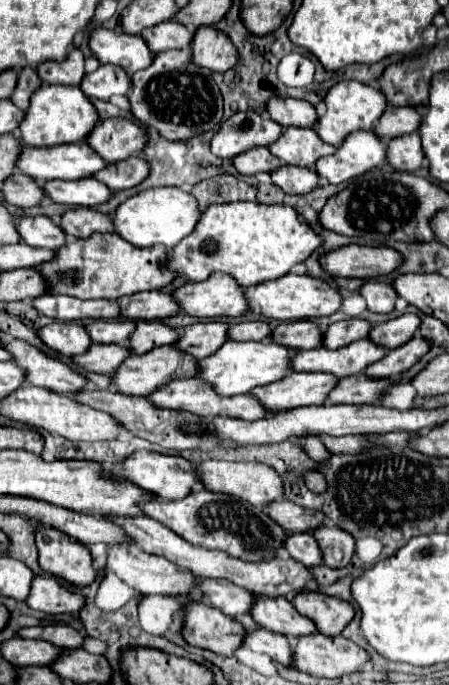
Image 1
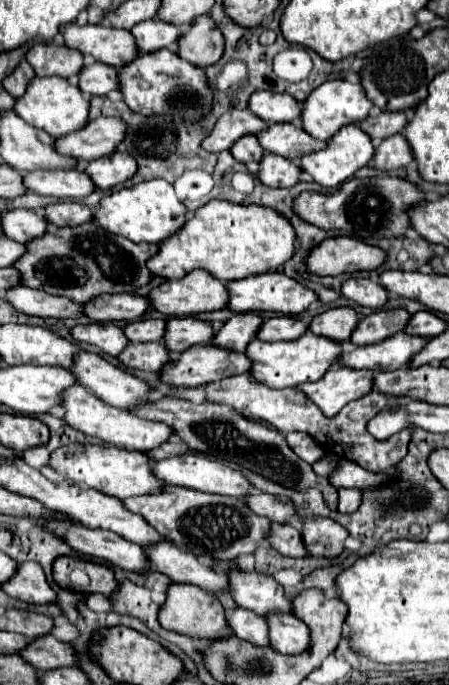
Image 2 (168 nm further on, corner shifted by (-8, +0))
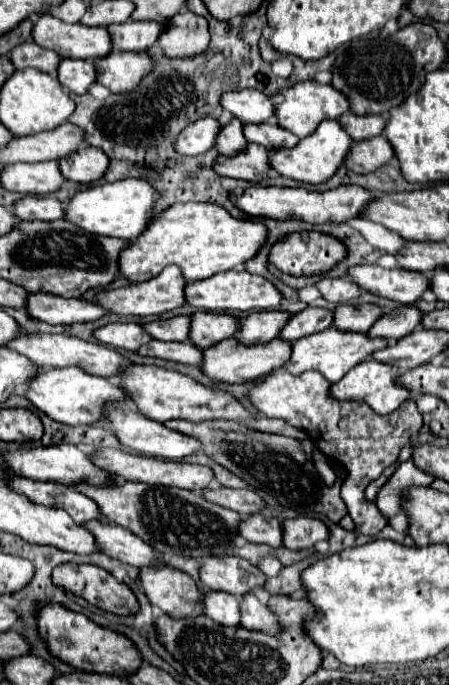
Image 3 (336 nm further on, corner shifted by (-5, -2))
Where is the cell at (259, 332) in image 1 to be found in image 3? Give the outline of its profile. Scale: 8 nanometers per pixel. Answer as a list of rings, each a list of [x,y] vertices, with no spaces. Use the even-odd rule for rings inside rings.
[[[305,308],[289,318],[289,322],[281,328],[279,338],[295,342],[313,332],[321,332],[329,328],[333,322],[333,312],[325,308]]]

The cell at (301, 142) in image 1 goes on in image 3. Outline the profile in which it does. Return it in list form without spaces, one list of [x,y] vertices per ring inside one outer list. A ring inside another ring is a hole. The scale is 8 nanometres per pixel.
[[[263,122],[263,124],[247,124],[243,126],[243,134],[247,142],[261,144],[267,150],[279,150],[279,148],[293,148],[299,144],[299,138],[291,134],[289,130],[281,128],[277,122]]]

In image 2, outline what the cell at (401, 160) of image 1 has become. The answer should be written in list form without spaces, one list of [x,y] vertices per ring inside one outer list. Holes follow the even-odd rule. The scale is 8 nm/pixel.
[[[394,134],[378,144],[372,166],[376,170],[396,170],[396,168],[404,168],[412,160],[414,156],[410,152],[406,138],[402,134]]]

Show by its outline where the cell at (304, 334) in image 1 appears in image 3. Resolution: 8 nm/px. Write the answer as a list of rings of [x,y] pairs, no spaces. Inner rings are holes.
[[[341,304],[333,312],[333,326],[341,332],[367,332],[381,314],[383,310],[375,304]]]

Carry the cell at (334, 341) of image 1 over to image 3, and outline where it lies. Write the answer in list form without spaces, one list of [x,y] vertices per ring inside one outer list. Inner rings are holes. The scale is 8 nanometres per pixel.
[[[397,306],[391,312],[385,312],[369,330],[369,338],[387,338],[387,340],[399,340],[407,334],[411,334],[419,324],[421,312],[413,306]]]

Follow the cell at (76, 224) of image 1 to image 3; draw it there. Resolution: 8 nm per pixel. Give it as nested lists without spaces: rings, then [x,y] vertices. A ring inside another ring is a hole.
[[[25,196],[15,204],[15,216],[19,220],[61,220],[65,218],[65,208],[57,198],[37,198],[37,196]]]

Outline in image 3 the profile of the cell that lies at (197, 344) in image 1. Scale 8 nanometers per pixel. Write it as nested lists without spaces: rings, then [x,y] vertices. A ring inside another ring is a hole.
[[[279,310],[253,312],[245,320],[241,320],[235,338],[239,342],[243,342],[245,346],[267,344],[273,338],[277,338],[277,332],[283,328],[283,324],[289,320],[289,316],[291,314],[279,312]]]

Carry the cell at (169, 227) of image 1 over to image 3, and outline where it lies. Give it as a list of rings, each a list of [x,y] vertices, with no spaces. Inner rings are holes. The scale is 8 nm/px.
[[[125,178],[123,182],[95,184],[87,190],[77,192],[65,210],[65,218],[91,234],[115,236],[133,242],[153,220],[155,200],[157,192],[153,190],[153,186],[147,186],[147,182],[143,182],[141,178]]]

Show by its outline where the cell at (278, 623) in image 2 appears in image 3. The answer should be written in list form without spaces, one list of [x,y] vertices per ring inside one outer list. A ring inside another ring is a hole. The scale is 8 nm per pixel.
[[[255,594],[241,598],[241,624],[247,630],[263,632],[267,636],[279,636],[283,632],[277,614],[267,604],[261,604]]]

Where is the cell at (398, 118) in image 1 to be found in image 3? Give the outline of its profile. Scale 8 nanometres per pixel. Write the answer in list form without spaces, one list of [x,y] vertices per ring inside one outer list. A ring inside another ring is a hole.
[[[347,112],[347,114],[343,114],[343,118],[339,118],[339,124],[345,128],[345,132],[349,132],[349,136],[355,142],[359,142],[365,138],[383,134],[387,120],[383,116],[371,116],[371,114],[357,116],[353,112]]]

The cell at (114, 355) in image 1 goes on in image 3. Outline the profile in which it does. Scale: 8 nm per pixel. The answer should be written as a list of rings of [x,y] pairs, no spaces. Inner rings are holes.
[[[151,340],[149,344],[143,344],[137,350],[139,356],[151,356],[151,358],[161,358],[161,360],[171,360],[187,366],[199,366],[203,352],[189,342],[159,342]]]

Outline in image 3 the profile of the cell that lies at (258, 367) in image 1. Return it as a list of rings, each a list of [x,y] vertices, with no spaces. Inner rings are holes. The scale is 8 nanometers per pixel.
[[[327,328],[311,336],[303,336],[291,344],[291,358],[285,362],[285,370],[289,374],[303,374],[307,370],[317,370],[327,378],[327,382],[339,382],[347,370],[351,370],[355,364],[359,364],[363,358],[371,356],[375,350],[381,350],[387,346],[387,340],[383,338],[367,338],[365,334],[359,332],[341,332],[337,328]]]

